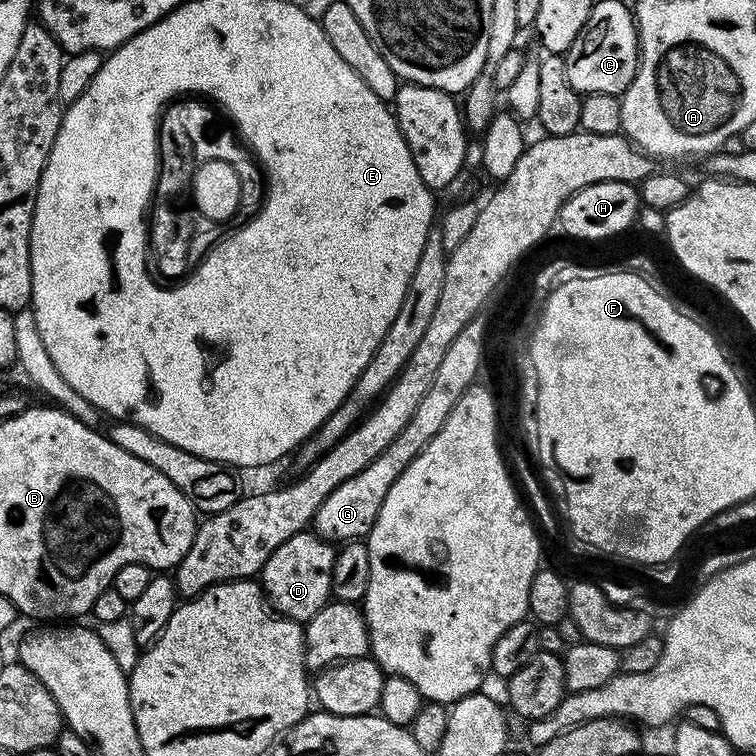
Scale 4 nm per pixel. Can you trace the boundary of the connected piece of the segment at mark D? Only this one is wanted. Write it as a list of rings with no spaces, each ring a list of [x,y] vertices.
[[[305,530],[286,538],[260,571],[264,595],[269,604],[281,616],[289,620],[307,622],[330,603],[332,596],[332,571],[336,561],[337,549],[329,541],[316,535],[315,531]]]

